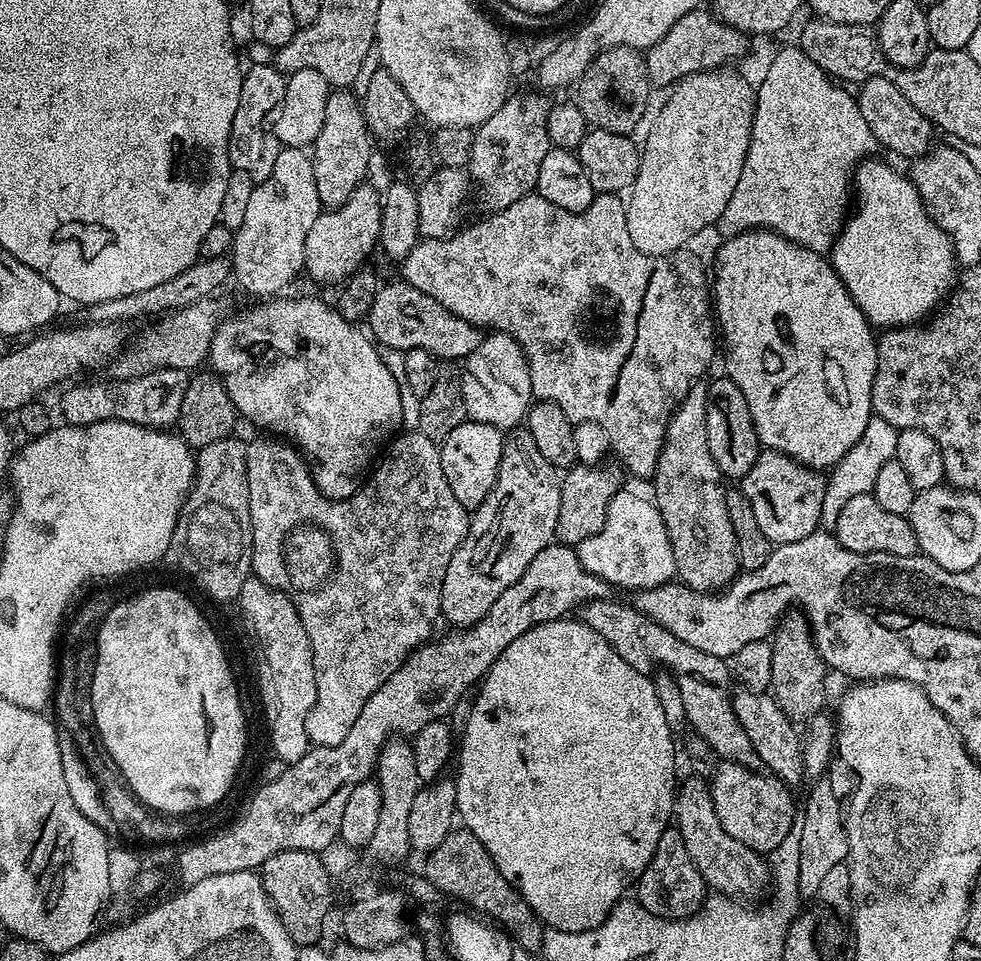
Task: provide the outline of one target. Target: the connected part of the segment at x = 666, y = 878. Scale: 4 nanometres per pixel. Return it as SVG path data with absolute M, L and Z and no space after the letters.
M668 827L662 838L658 838L654 858L650 858L646 870L634 885L634 896L647 912L662 920L687 920L704 907L706 903L704 875L692 861L690 854L686 854L686 842L682 842L682 834L676 827Z

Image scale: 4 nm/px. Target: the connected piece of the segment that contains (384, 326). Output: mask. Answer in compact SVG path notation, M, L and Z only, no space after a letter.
M396 278L393 284L381 283L377 287L376 297L366 317L367 324L369 328L367 331L377 345L403 353L411 348L421 348L440 362L463 361L465 356L478 350L482 339L481 329L450 314L450 310L446 310L442 302L410 286L402 278Z

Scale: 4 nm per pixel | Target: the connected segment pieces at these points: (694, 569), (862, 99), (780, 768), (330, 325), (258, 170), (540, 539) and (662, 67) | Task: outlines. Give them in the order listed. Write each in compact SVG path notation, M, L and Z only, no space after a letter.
M698 382L684 396L684 400L672 413L664 435L664 445L656 463L656 496L654 503L661 512L662 521L673 547L674 562L679 583L696 592L719 592L728 587L741 571L738 546L734 538L734 526L730 526L730 514L726 514L726 477L718 470L714 454L710 454L710 438L706 434L706 402L708 384Z
M884 74L872 76L859 85L858 99L862 118L866 118L866 126L870 126L881 149L889 148L900 156L908 156L907 158L923 156L933 147L934 126L911 104L910 98L898 90L895 79L888 77L887 80L886 77Z
M741 687L732 697L732 705L742 730L746 730L746 738L750 738L750 742L754 742L754 750L758 750L761 765L789 786L803 781L802 736L799 731L796 733L797 725L780 709L776 699L767 691Z
M296 296L293 300L283 298L268 298L257 306L253 312L244 312L237 318L236 324L225 323L222 330L217 330L208 351L207 363L213 373L219 374L224 382L224 389L230 394L232 404L239 415L250 418L265 433L275 434L285 441L291 442L301 456L310 465L312 480L316 489L328 500L340 500L353 496L366 479L366 473L373 467L372 455L385 447L386 441L403 425L402 398L400 397L401 383L397 381L390 370L383 365L380 357L381 349L363 331L356 332L357 325L347 320L340 309L324 300L315 300L312 296Z
M271 63L256 64L244 72L242 98L238 98L238 111L234 113L234 122L230 130L228 157L235 170L250 174L257 182L268 178L274 169L274 162L282 145L269 128L269 116L272 108L283 98L286 76Z
M517 426L507 433L504 437L504 453L502 454L502 462L498 466L498 478L496 484L490 490L490 494L486 499L477 506L471 513L468 521L468 533L466 538L458 546L458 550L454 550L454 558L450 558L450 566L446 566L446 578L442 578L442 598L440 599L440 611L443 619L449 620L452 626L467 626L469 624L478 623L483 616L488 613L490 606L494 606L494 602L498 602L498 597L510 586L514 586L514 582L518 582L518 578L522 578L522 574L530 566L530 562L534 562L534 558L547 544L553 543L556 534L556 523L558 522L558 502L560 501L560 482L562 476L557 468L550 462L546 462L546 458L542 458L542 454L538 454L538 445L534 443L534 438L530 434L527 426Z
M697 10L690 14L682 14L682 18L678 18L678 22L670 26L666 35L653 48L647 49L649 81L653 85L675 86L695 72L711 72L723 68L732 62L728 60L743 54L744 40L745 33L722 23L711 11Z

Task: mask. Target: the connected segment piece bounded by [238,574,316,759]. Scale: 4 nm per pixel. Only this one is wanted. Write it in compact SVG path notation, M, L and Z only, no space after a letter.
M255 574L249 575L240 587L238 608L246 616L251 616L256 633L259 633L263 641L263 693L268 716L272 720L272 732L275 732L276 748L281 756L295 759L300 752L310 747L305 718L316 701L316 671L310 638L306 634L306 626L302 626L296 604L287 591L271 586L273 585L267 579L260 579Z

